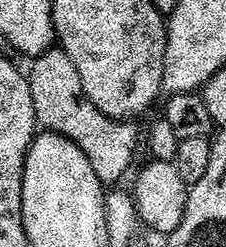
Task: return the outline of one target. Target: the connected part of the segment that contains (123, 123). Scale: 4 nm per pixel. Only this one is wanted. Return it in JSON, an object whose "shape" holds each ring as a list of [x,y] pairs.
{"shape":[[[47,49],[46,52],[31,58],[30,65],[32,70],[27,70],[26,76],[30,87],[30,99],[34,99],[37,126],[41,130],[70,139],[70,143],[74,143],[74,147],[78,147],[78,151],[82,151],[82,155],[90,159],[90,167],[94,167],[94,175],[98,175],[101,185],[112,187],[122,182],[120,180],[127,175],[128,168],[132,165],[132,156],[136,153],[136,129],[132,126],[135,124],[128,119],[106,115],[98,111],[94,103],[90,103],[86,91],[82,91],[82,79],[78,79],[78,71],[74,71],[74,63],[70,63],[70,55],[66,55],[63,49]]]}

